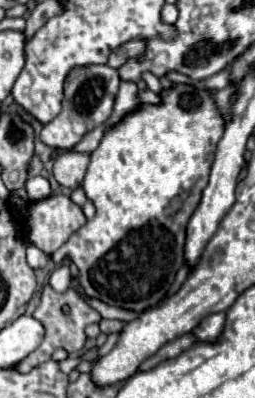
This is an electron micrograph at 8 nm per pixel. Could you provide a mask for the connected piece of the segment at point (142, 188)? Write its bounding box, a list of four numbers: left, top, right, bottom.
[51,84,224,312]

